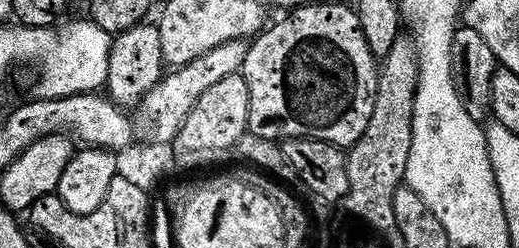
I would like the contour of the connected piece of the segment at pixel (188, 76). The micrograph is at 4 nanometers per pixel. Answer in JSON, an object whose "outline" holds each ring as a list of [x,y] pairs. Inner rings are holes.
{"outline":[[[249,39],[232,40],[189,64],[180,66],[174,70],[175,73],[166,74],[143,98],[138,100],[135,113],[132,112],[131,115],[132,124],[136,127],[133,133],[134,138],[144,143],[174,144],[176,138],[181,136],[182,129],[187,123],[187,117],[192,114],[201,95],[223,79],[240,74],[251,44]],[[147,125],[153,129],[139,129]]]}

